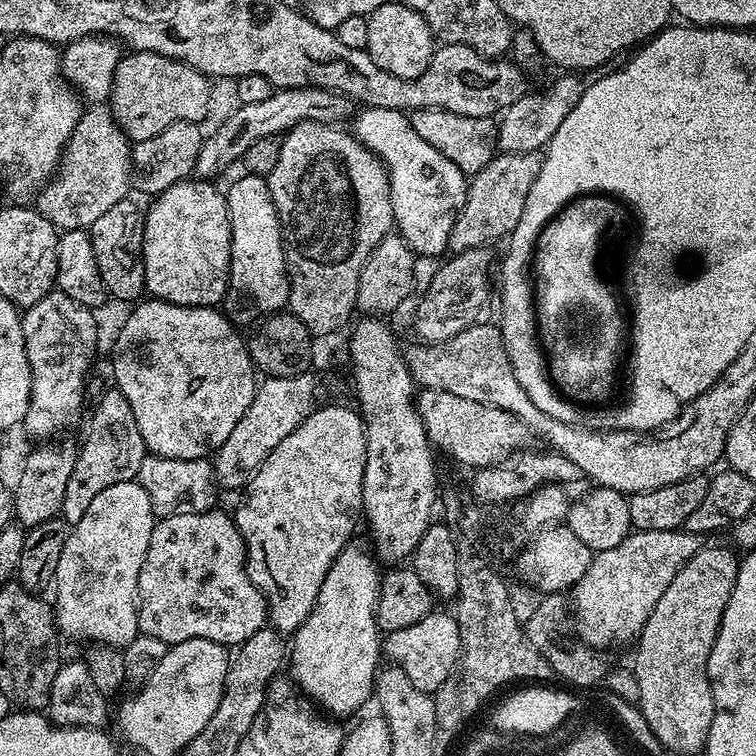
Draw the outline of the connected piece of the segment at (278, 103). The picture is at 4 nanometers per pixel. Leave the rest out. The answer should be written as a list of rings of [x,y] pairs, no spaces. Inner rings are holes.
[[[285,88],[273,91],[262,102],[240,104],[237,111],[230,115],[212,134],[211,132],[205,137],[203,146],[201,146],[198,154],[198,162],[196,163],[195,173],[201,179],[213,179],[226,168],[230,167],[234,162],[239,163],[246,152],[252,145],[252,142],[258,138],[266,136],[278,136],[293,128],[296,124],[300,124],[302,120],[322,121],[324,123],[336,124],[342,122],[348,114],[353,113],[353,101],[341,93],[323,88]]]

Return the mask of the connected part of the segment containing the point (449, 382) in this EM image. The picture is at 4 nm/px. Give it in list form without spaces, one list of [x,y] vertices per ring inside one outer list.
[[[487,322],[473,324],[472,327],[462,330],[454,338],[444,341],[443,344],[433,344],[431,346],[420,342],[412,353],[408,352],[406,361],[409,371],[412,372],[412,379],[421,389],[437,388],[440,391],[449,391],[450,394],[458,394],[460,398],[466,398],[473,402],[485,403],[486,406],[500,407],[510,414],[516,415],[529,425],[533,433],[545,436],[549,440],[551,447],[558,450],[566,458],[570,458],[570,462],[578,462],[582,466],[586,466],[586,472],[592,475],[592,484],[602,488],[613,488],[623,493],[631,494],[634,492],[649,492],[655,488],[660,488],[660,482],[666,480],[662,476],[666,476],[668,470],[666,468],[666,454],[662,454],[660,450],[652,450],[650,444],[638,444],[640,432],[602,432],[592,430],[583,432],[580,424],[567,424],[566,422],[558,422],[554,418],[550,418],[546,414],[542,414],[542,410],[538,410],[538,406],[534,406],[534,402],[530,402],[530,394],[526,394],[526,390],[522,390],[522,385],[518,383],[518,378],[514,378],[514,370],[512,369],[512,361],[505,355],[506,349],[503,340],[500,339],[499,327],[492,328]]]

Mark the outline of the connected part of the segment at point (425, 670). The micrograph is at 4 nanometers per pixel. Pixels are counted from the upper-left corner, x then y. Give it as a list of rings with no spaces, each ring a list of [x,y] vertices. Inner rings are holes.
[[[433,610],[422,622],[414,622],[414,626],[406,626],[400,630],[387,633],[382,640],[382,652],[388,656],[395,667],[401,668],[418,686],[420,690],[429,694],[436,694],[436,691],[447,682],[452,676],[452,671],[457,671],[462,660],[460,651],[460,627],[455,615],[448,616],[440,610]]]

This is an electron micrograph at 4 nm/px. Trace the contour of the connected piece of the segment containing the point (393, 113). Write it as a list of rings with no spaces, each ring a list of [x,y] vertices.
[[[365,107],[357,111],[354,135],[384,165],[390,182],[392,219],[398,234],[417,257],[440,256],[449,251],[450,230],[456,213],[462,210],[470,183],[469,177],[446,154],[438,154],[430,142],[414,134],[411,119],[398,110]]]

